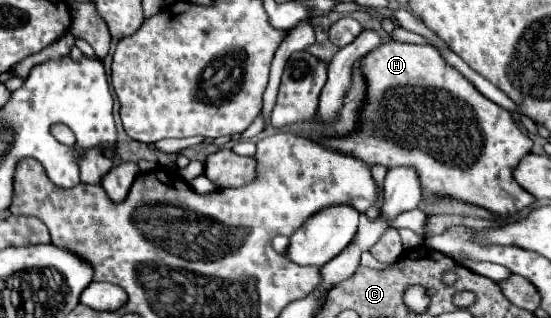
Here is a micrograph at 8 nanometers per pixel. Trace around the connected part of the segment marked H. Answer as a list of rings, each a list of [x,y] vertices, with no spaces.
[[[390,40],[362,60],[362,72],[368,80],[368,104],[362,112],[362,128],[358,134],[328,140],[328,148],[352,154],[366,164],[378,162],[388,168],[396,168],[400,164],[416,166],[428,200],[456,198],[492,210],[500,218],[534,204],[534,196],[528,194],[512,176],[514,166],[532,152],[532,140],[518,128],[508,110],[482,96],[468,78],[440,56],[436,48]]]

